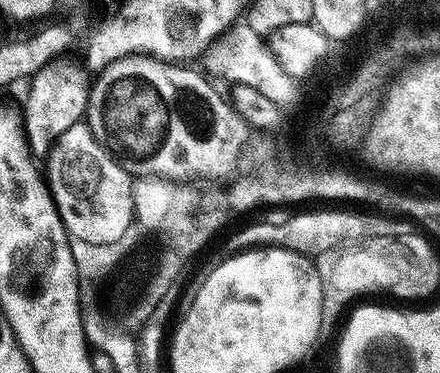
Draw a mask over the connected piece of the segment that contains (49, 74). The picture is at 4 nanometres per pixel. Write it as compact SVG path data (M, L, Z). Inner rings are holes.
M60 60L51 61L31 79L32 91L28 94L28 116L23 117L28 148L33 155L47 155L55 147L56 139L63 136L66 128L77 125L89 109L90 78L83 69Z

